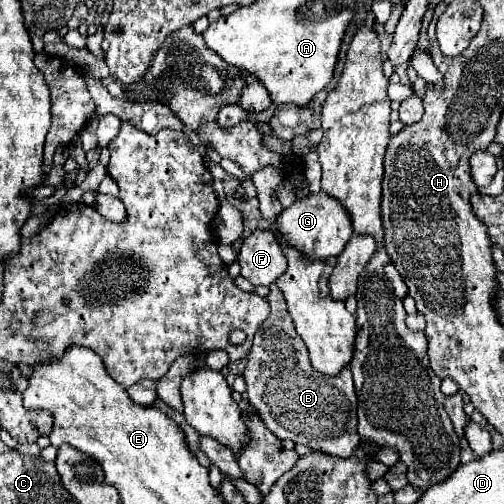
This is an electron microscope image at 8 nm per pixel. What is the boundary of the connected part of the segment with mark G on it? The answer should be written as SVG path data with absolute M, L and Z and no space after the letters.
M321 191L317 195L297 199L289 209L283 209L283 213L275 219L275 233L279 237L279 243L297 249L305 259L325 261L329 257L337 257L343 251L345 243L351 237L351 221L347 211Z

